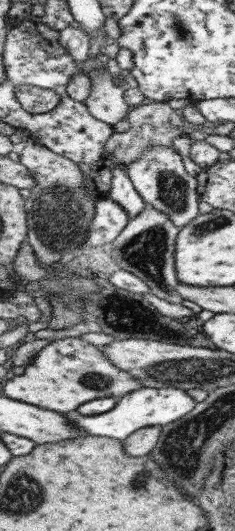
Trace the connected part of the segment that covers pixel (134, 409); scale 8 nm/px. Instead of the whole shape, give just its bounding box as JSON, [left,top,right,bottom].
[69,387,196,439]

